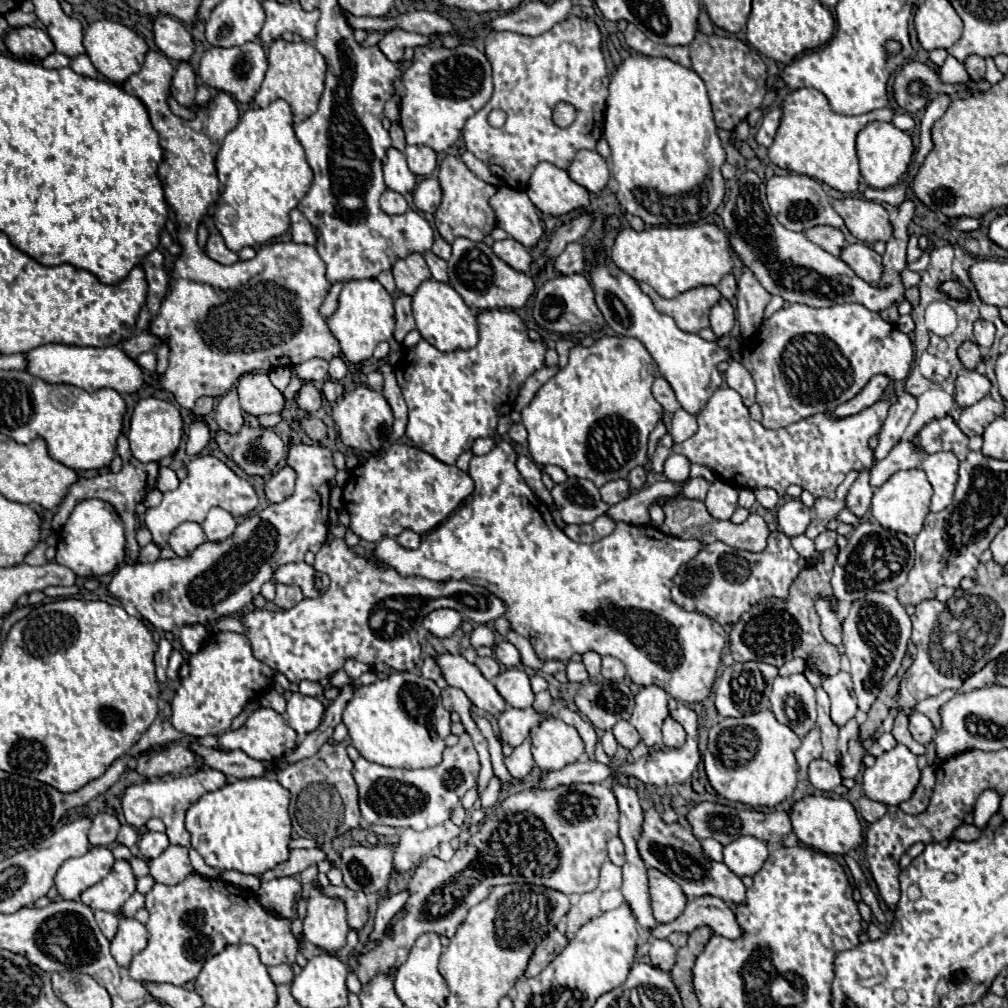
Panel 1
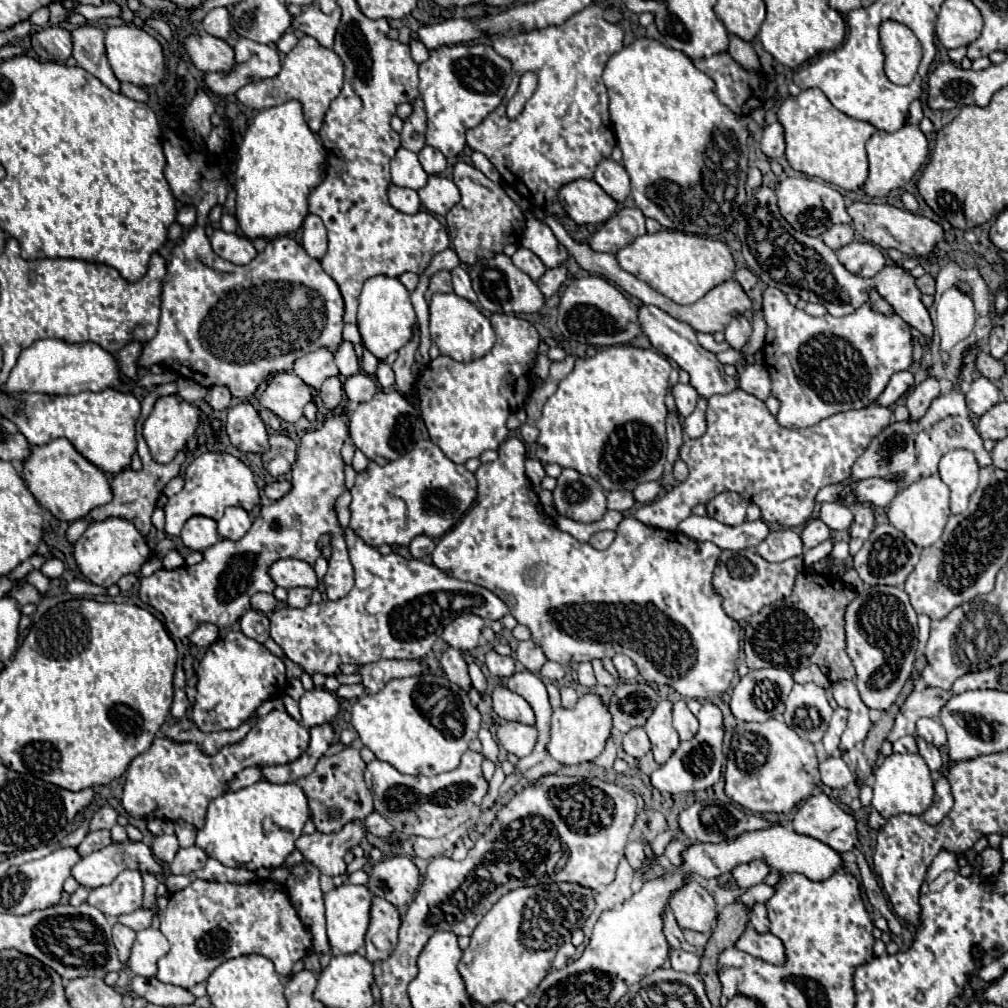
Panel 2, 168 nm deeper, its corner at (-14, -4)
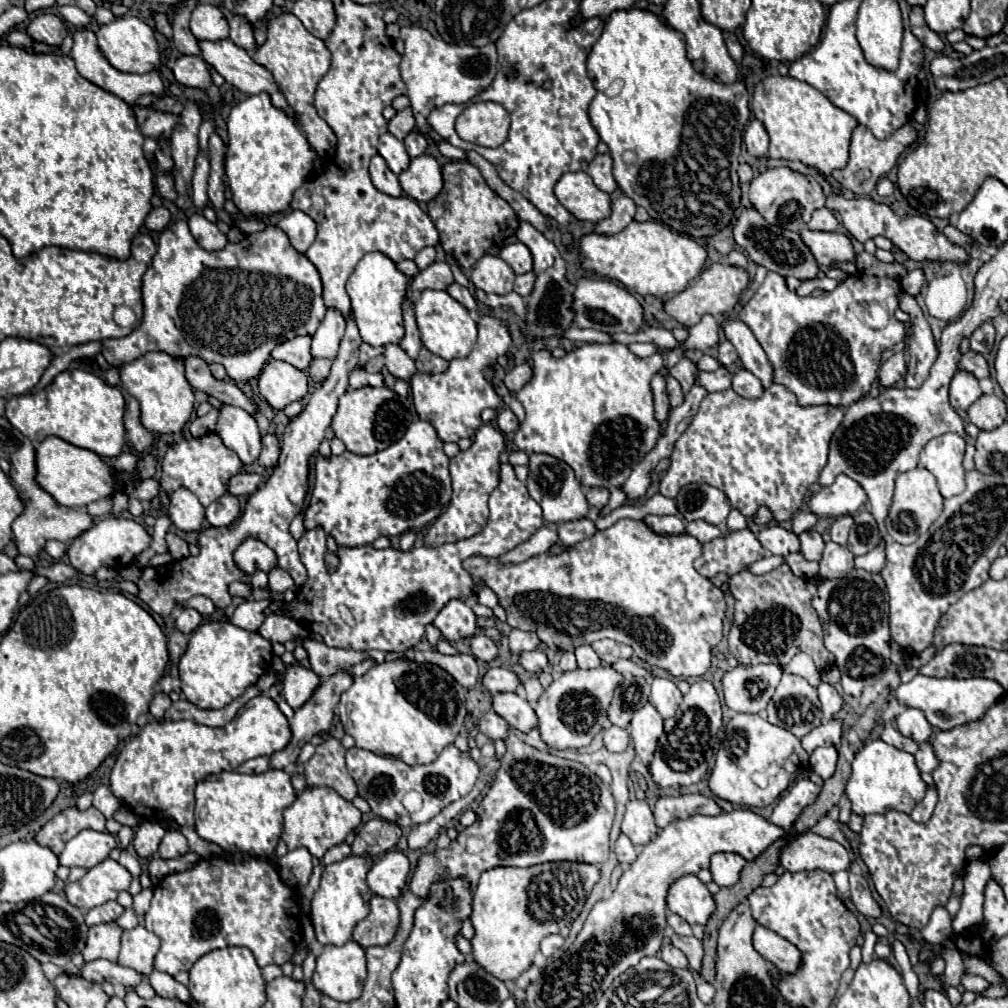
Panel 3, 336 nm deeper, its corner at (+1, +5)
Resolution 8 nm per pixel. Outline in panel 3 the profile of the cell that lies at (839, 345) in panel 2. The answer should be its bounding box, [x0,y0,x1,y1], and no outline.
[738,271,906,405]

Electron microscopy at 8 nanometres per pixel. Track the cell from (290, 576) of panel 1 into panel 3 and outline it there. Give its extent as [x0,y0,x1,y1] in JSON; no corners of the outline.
[234,537,276,575]

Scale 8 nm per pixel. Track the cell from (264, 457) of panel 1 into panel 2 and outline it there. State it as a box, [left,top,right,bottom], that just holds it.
[261,434,295,478]

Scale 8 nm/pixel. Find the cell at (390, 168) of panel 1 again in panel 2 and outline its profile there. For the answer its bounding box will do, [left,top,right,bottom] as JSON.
[393,148,427,190]

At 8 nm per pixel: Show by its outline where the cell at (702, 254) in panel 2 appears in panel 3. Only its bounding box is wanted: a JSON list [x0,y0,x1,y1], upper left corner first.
[580,221,704,297]

